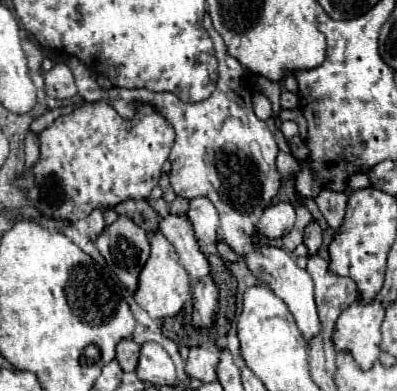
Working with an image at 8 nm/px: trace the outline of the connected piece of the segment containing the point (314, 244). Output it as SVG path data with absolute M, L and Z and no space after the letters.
M310 221L308 227L306 227L306 233L304 233L304 245L308 247L310 255L314 255L318 251L318 247L322 245L322 229L318 225L318 221Z

